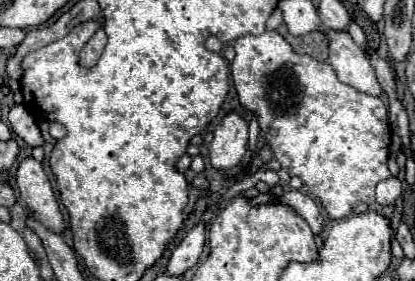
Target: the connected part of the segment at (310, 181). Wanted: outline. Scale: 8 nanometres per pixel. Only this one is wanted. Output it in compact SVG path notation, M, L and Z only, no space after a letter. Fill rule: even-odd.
M266 31L258 37L246 35L234 43L236 57L230 65L234 87L240 105L250 113L256 113L260 133L270 145L274 157L290 173L298 175L310 193L322 203L330 219L344 219L360 203L374 201L374 189L380 181L390 177L388 171L388 109L380 97L358 93L354 87L338 81L334 69L328 63L312 59L310 55L298 55L290 43L278 31Z

